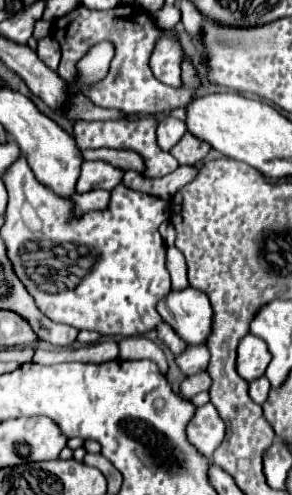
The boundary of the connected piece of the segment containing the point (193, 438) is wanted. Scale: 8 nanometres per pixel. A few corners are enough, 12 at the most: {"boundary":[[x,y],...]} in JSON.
{"boundary":[[211,403],[199,407],[185,429],[207,459],[223,439],[223,419]]}

